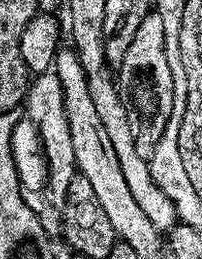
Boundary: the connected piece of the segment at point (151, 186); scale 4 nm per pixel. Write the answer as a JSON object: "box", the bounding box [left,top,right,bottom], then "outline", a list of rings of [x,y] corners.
{"box":[74,48,177,232],"outline":[[[105,48],[96,50],[74,50],[79,58],[81,68],[85,68],[85,76],[89,84],[89,96],[93,100],[93,108],[97,108],[97,117],[101,119],[101,128],[109,136],[113,143],[113,152],[117,152],[117,164],[121,164],[121,173],[125,175],[125,185],[129,188],[133,200],[137,200],[141,212],[160,232],[174,231],[177,226],[175,216],[175,202],[157,188],[157,184],[151,175],[151,163],[145,157],[144,151],[135,143],[135,133],[131,130],[131,121],[127,118],[127,103],[113,77],[112,67],[105,56]]]}

